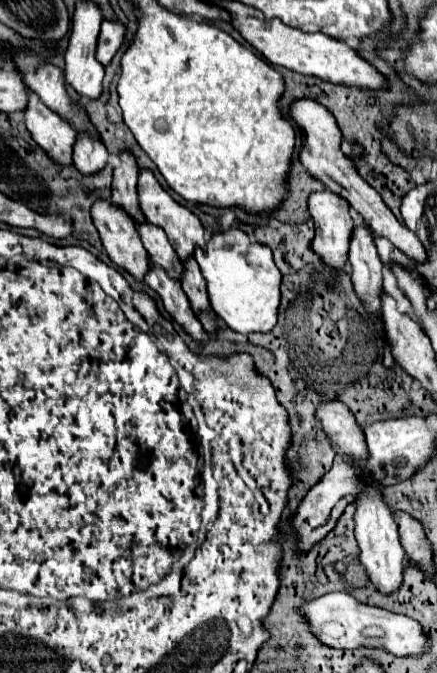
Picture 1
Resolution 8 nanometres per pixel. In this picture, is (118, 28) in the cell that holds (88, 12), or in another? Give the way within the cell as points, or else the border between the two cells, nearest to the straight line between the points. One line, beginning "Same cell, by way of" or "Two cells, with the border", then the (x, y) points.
Two cells, with the border (103, 20), (100, 27), (100, 34), (98, 35), (96, 59), (105, 68)

